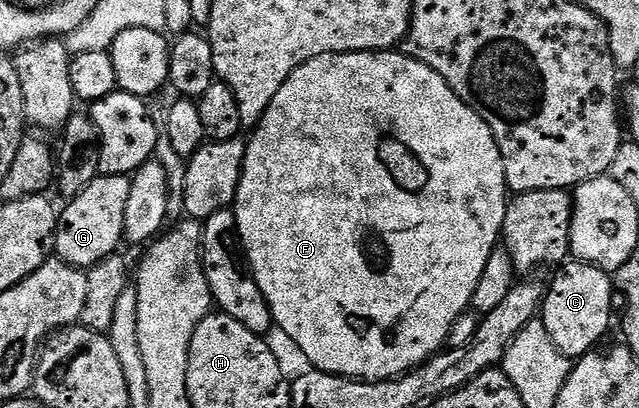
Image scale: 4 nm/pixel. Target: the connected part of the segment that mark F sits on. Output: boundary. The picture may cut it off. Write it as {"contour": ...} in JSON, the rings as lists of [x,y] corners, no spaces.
{"contour":[[[380,51],[380,52],[377,52],[377,53],[326,53],[326,54],[325,54],[325,55],[321,55],[321,56],[320,56],[320,57],[314,57],[314,59],[313,59],[313,60],[312,60],[312,61],[307,61],[307,62],[306,62],[306,63],[304,63],[304,64],[303,64],[303,65],[302,65],[302,66],[301,66],[301,67],[297,67],[297,68],[296,68],[296,69],[294,69],[294,70],[293,70],[293,72],[291,72],[291,74],[290,74],[290,75],[289,75],[289,79],[285,79],[285,83],[284,83],[284,84],[283,84],[283,86],[282,86],[282,87],[281,87],[281,91],[277,91],[277,95],[273,95],[273,103],[269,103],[269,107],[268,107],[268,108],[267,108],[267,110],[266,110],[266,111],[265,111],[265,115],[264,115],[264,116],[263,116],[263,117],[262,117],[262,118],[261,118],[261,119],[260,119],[260,120],[259,120],[259,123],[258,123],[258,125],[256,125],[256,126],[254,126],[254,128],[252,128],[252,129],[251,129],[251,130],[250,130],[250,133],[251,133],[251,137],[250,137],[250,136],[249,136],[249,140],[248,140],[248,141],[247,141],[247,142],[246,142],[246,144],[247,144],[247,154],[245,154],[245,155],[244,155],[244,165],[243,165],[243,173],[242,173],[242,175],[241,175],[241,176],[240,176],[240,185],[239,185],[239,186],[238,186],[238,187],[237,187],[237,191],[236,191],[236,197],[235,197],[235,201],[234,201],[234,204],[233,204],[233,208],[234,208],[234,210],[235,210],[235,227],[236,227],[236,230],[237,230],[237,237],[238,237],[238,240],[239,240],[239,241],[240,241],[240,242],[241,242],[241,249],[242,249],[242,252],[243,252],[243,253],[244,253],[244,254],[245,254],[245,256],[246,256],[246,258],[247,258],[247,264],[248,264],[248,265],[250,265],[250,266],[251,266],[251,273],[252,273],[252,275],[253,275],[253,276],[254,276],[254,277],[255,277],[255,282],[256,282],[256,283],[257,283],[257,287],[261,287],[261,295],[265,295],[265,303],[269,303],[269,311],[270,311],[270,312],[271,312],[271,320],[272,320],[272,322],[274,322],[274,324],[275,324],[275,325],[276,325],[276,326],[277,326],[277,329],[280,329],[280,331],[281,331],[281,332],[283,332],[283,333],[284,333],[284,335],[285,335],[285,336],[287,336],[287,337],[288,337],[288,339],[289,339],[289,340],[291,340],[291,341],[292,341],[292,343],[293,343],[293,344],[295,344],[295,345],[296,345],[296,347],[297,347],[297,348],[299,348],[299,349],[300,349],[300,351],[301,351],[301,352],[303,352],[303,357],[304,357],[304,359],[305,359],[305,360],[307,360],[307,361],[308,361],[308,363],[309,363],[309,364],[311,364],[311,365],[308,365],[308,366],[310,366],[310,368],[311,368],[311,369],[312,369],[312,370],[315,370],[315,371],[318,371],[318,372],[320,372],[320,373],[332,373],[332,374],[333,374],[333,375],[334,375],[334,376],[335,376],[335,377],[353,377],[353,378],[356,378],[356,379],[358,379],[358,380],[361,380],[361,381],[387,381],[387,380],[388,380],[388,378],[390,378],[390,377],[399,377],[399,376],[400,376],[400,374],[402,374],[402,373],[407,373],[407,372],[409,372],[409,370],[411,370],[411,369],[416,369],[416,368],[417,368],[417,366],[418,366],[418,365],[422,365],[422,364],[423,364],[423,362],[424,362],[424,361],[427,361],[427,360],[429,360],[429,358],[430,358],[430,357],[433,357],[433,356],[435,356],[435,354],[436,354],[436,353],[438,353],[438,352],[440,352],[440,350],[442,350],[442,349],[443,349],[443,348],[444,348],[444,345],[445,345],[445,344],[446,344],[446,342],[447,342],[447,336],[449,336],[449,335],[450,335],[450,334],[451,334],[451,328],[452,328],[452,327],[453,327],[453,323],[454,323],[454,322],[455,322],[455,321],[457,321],[457,320],[460,320],[460,318],[462,318],[462,317],[463,317],[463,316],[464,316],[464,315],[463,315],[463,314],[462,314],[462,313],[463,313],[463,312],[465,312],[465,311],[466,311],[466,312],[468,312],[468,309],[469,309],[469,306],[470,306],[470,303],[471,303],[471,300],[472,300],[472,299],[473,299],[473,291],[475,291],[475,290],[476,290],[476,289],[477,289],[477,282],[478,282],[478,280],[480,280],[480,279],[481,279],[481,274],[482,274],[482,273],[484,273],[484,272],[485,272],[485,263],[489,263],[489,255],[490,255],[490,254],[491,254],[491,253],[492,253],[492,251],[493,251],[493,250],[494,250],[494,249],[495,249],[495,248],[496,248],[496,247],[497,247],[497,246],[498,246],[498,245],[499,245],[499,244],[500,244],[500,241],[501,241],[501,234],[502,234],[502,231],[503,231],[503,224],[504,224],[504,223],[505,223],[505,211],[506,211],[506,210],[507,210],[507,202],[508,202],[508,200],[509,200],[509,190],[508,190],[508,188],[507,188],[507,180],[506,180],[506,179],[505,179],[505,167],[504,167],[504,166],[503,166],[503,160],[502,160],[502,159],[501,159],[501,151],[500,151],[500,150],[499,150],[499,148],[498,148],[498,147],[497,147],[497,143],[496,143],[496,142],[495,142],[495,140],[494,140],[494,139],[493,139],[493,131],[492,131],[492,130],[491,130],[491,128],[490,128],[490,127],[489,127],[489,123],[485,123],[485,119],[481,119],[481,115],[477,115],[477,111],[473,111],[473,107],[469,107],[469,106],[468,106],[468,105],[467,105],[467,104],[466,104],[466,103],[465,103],[465,102],[463,102],[463,101],[462,101],[462,100],[461,100],[461,99],[460,99],[460,98],[459,98],[459,97],[458,97],[458,95],[456,95],[456,94],[455,94],[455,92],[454,92],[454,91],[453,91],[453,87],[449,87],[449,83],[445,83],[445,79],[441,79],[441,75],[437,75],[437,71],[433,71],[433,67],[429,67],[429,66],[428,66],[428,65],[426,65],[426,64],[425,64],[425,62],[423,62],[423,61],[419,61],[419,60],[417,60],[417,59],[416,59],[416,57],[412,57],[412,56],[410,56],[410,55],[408,55],[408,54],[407,54],[407,53],[406,53],[406,52],[403,52],[403,51]]]}

